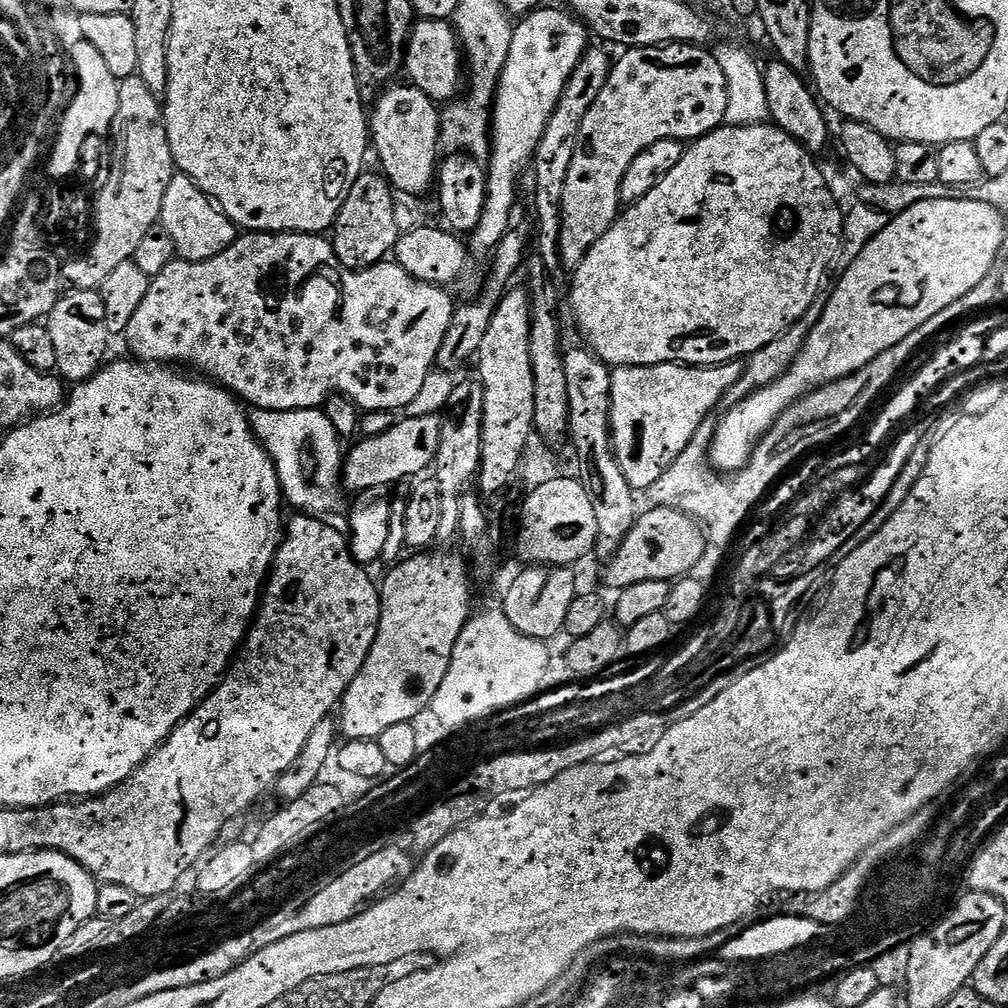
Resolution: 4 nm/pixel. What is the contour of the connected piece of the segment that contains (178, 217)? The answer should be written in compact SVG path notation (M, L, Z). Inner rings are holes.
M183 174L173 175L162 198L159 227L170 234L176 247L176 256L190 262L202 262L214 258L236 241L238 229L221 208L199 188L194 181Z

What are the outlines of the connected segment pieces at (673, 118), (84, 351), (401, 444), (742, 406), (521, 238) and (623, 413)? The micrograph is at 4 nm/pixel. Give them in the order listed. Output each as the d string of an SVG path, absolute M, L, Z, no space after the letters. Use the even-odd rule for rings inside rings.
M661 44L658 48L630 48L621 51L619 54L621 56L617 60L615 57L614 63L608 69L608 80L602 86L598 98L594 98L594 102L586 110L586 116L582 118L580 134L576 137L574 159L570 161L570 174L566 174L566 194L562 194L560 264L563 267L568 267L568 270L574 270L579 266L582 258L586 258L586 254L594 246L594 242L598 242L598 238L602 238L602 234L606 234L606 230L610 230L610 226L616 221L617 216L620 215L622 205L619 199L614 198L614 190L619 189L626 170L630 170L630 162L634 162L634 158L638 158L638 154L642 154L642 150L654 146L654 142L662 142L663 140L679 140L681 142L698 140L725 123L726 78L722 75L722 66L718 66L715 55L707 47L694 44Z
M95 288L68 290L46 317L46 327L54 342L56 372L65 381L88 380L105 363L110 333L106 326L106 306ZM72 380L72 381L71 381Z
M439 415L409 416L389 426L377 436L368 436L365 440L357 439L352 449L347 449L342 463L342 483L349 493L365 492L371 488L388 488L409 478L419 477L433 467L438 454L440 437Z
M943 196L940 200L920 200L893 217L853 262L841 271L844 273L832 297L824 300L821 317L805 337L796 360L768 385L752 391L744 400L733 403L728 408L729 412L715 421L716 432L708 448L709 465L720 474L739 472L747 466L753 450L771 430L772 424L801 396L812 389L852 376L873 360L891 353L892 348L913 334L918 326L930 322L938 310L945 310L946 306L970 294L974 286L985 283L989 279L988 271L997 267L1001 255L1006 223L1000 216L1003 216L1001 209L986 206L986 202L951 200Z
M509 230L509 232L496 244L496 247L490 256L490 259L492 259L492 269L489 270L488 281L485 282L484 289L480 292L480 300L472 300L469 304L462 305L461 308L459 305L459 307L453 311L452 321L446 330L446 338L442 342L442 346L436 355L435 367L439 369L439 371L449 374L455 373L455 368L462 367L471 356L473 359L473 357L479 353L480 347L482 346L482 337L485 336L486 330L490 326L490 318L494 318L494 310L498 306L498 302L504 297L504 293L508 291L510 285L513 283L512 275L514 275L519 268L521 271L522 265L525 263L526 255L524 256L524 251L527 250L528 244L530 248L529 233L527 236L526 233L516 232L516 230Z
M736 362L711 366L651 364L637 368L612 368L612 453L633 490L648 490L662 477L691 440L697 437L704 421L713 415L711 412L715 410L716 403L727 397L741 371L741 365Z

